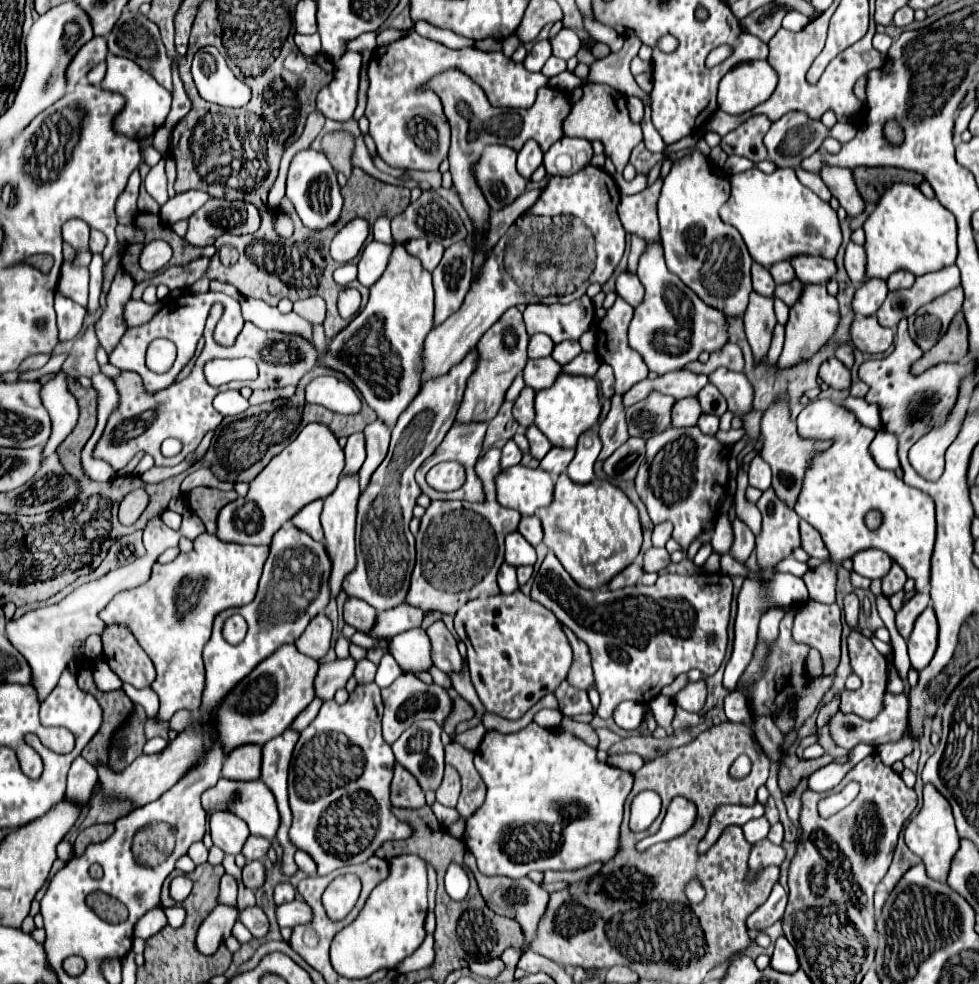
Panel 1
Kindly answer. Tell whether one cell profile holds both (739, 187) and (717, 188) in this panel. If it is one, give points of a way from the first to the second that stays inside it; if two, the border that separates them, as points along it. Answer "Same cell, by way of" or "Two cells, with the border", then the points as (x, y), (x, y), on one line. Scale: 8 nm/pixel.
Two cells, with the border (717, 170), (718, 175), (730, 184), (730, 198), (722, 205), (719, 214), (724, 223), (735, 227)

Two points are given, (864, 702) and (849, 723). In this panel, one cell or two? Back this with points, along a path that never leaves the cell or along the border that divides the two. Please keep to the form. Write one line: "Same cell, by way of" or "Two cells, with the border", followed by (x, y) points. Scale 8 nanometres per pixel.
Two cells, with the border (839, 710), (842, 710), (843, 713), (854, 713), (858, 717), (872, 721), (883, 709), (883, 696), (887, 690)

